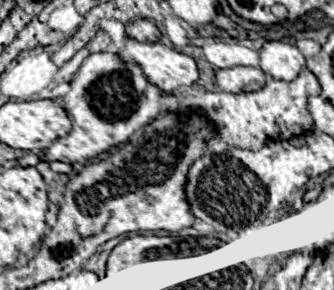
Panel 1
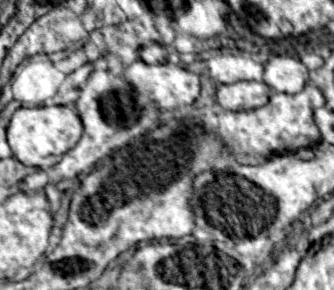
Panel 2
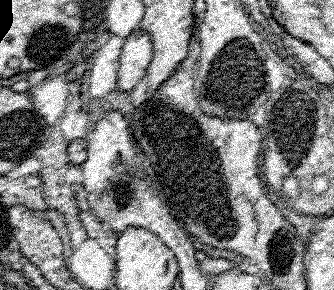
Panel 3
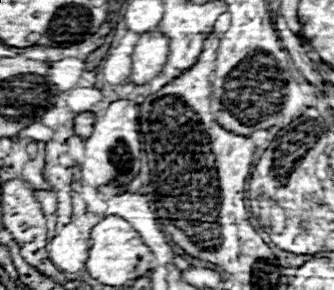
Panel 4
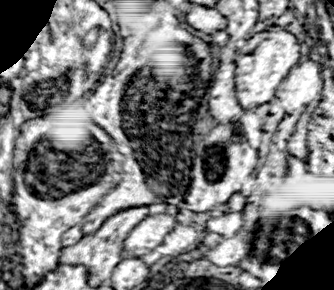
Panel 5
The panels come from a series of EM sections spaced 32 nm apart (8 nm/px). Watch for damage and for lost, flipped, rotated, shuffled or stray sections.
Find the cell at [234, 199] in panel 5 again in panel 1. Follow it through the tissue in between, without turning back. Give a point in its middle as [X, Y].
[143, 31]

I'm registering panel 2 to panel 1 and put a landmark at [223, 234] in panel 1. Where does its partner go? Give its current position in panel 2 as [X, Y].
[220, 244]

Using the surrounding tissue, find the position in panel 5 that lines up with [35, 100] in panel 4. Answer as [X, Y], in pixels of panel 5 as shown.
[272, 232]

